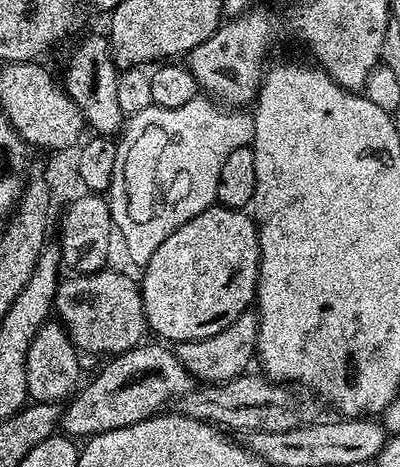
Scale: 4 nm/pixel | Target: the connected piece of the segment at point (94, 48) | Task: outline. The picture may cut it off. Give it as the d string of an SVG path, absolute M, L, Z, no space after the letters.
M87 36L71 52L67 60L67 69L61 77L62 87L71 96L73 102L83 109L86 127L99 134L115 134L125 124L123 104L119 101L119 72L108 37Z

